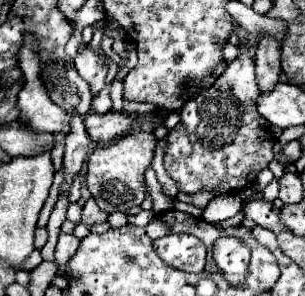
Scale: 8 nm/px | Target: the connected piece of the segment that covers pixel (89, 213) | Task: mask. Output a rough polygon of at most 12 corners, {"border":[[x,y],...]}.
{"border":[[88,198],[82,212],[82,224],[102,224],[108,214]]}

